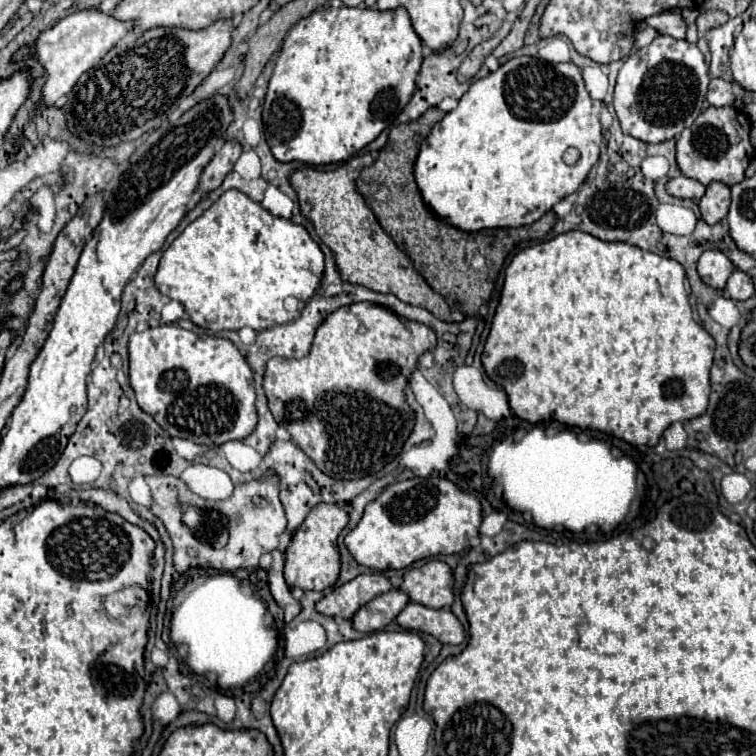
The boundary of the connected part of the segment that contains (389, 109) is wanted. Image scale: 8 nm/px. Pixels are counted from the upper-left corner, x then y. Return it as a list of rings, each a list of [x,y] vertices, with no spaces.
[[[323,7],[301,19],[285,37],[283,51],[269,81],[263,123],[265,139],[277,161],[301,161],[311,165],[343,163],[379,133],[397,121],[397,115],[415,93],[423,63],[423,41],[415,33],[403,7],[379,11],[369,7]]]

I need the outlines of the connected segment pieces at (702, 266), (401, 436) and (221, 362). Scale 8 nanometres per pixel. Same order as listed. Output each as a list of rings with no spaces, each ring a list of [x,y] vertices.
[[[705,251],[697,261],[697,273],[701,281],[713,289],[723,289],[733,271],[733,263],[729,263],[721,251]]]
[[[351,303],[329,313],[317,327],[309,355],[301,359],[269,359],[263,389],[275,421],[285,427],[291,441],[333,479],[359,479],[381,471],[395,459],[409,437],[415,413],[405,401],[405,385],[415,371],[421,353],[435,349],[433,329],[407,321],[375,303]]]
[[[175,323],[149,327],[129,337],[129,377],[139,407],[149,413],[171,437],[191,439],[215,451],[229,439],[245,439],[257,425],[253,373],[239,349],[221,337],[197,335]]]

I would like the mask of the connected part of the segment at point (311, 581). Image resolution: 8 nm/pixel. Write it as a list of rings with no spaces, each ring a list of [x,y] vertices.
[[[319,503],[313,511],[305,517],[301,527],[293,533],[291,545],[285,549],[285,581],[289,587],[301,587],[303,591],[325,591],[335,585],[339,577],[339,551],[337,551],[337,537],[343,527],[349,523],[349,515],[345,509],[337,505]]]

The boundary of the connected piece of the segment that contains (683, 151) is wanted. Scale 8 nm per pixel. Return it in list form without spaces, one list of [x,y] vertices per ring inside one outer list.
[[[707,107],[691,127],[685,127],[677,137],[677,165],[685,177],[697,179],[703,185],[721,181],[725,185],[735,185],[745,179],[745,169],[755,155],[749,141],[751,121],[743,111],[733,107]]]

